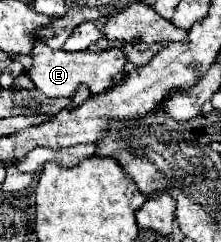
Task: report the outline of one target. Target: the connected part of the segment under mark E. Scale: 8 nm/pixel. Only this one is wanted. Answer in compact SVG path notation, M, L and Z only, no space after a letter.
M37 41L31 59L33 59L33 69L27 71L27 75L37 85L37 89L41 89L47 97L73 97L81 85L85 85L91 95L99 95L111 89L111 85L127 73L127 55L121 49L109 49L103 53L101 51L67 53L67 51L49 49L43 41Z

